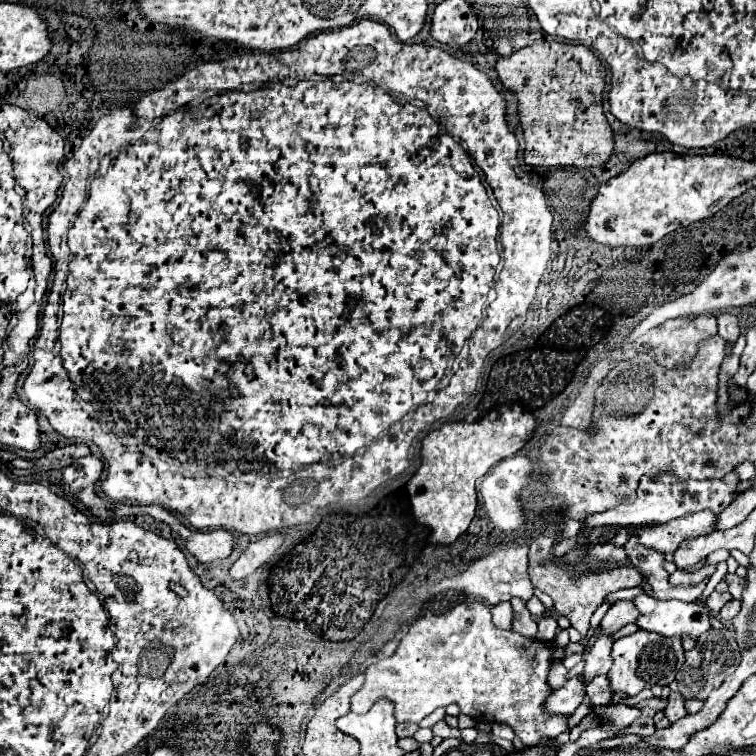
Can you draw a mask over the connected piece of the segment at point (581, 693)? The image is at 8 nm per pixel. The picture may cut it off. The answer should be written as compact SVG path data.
M573 677L561 689L553 691L547 697L545 707L547 711L551 711L551 715L573 715L583 697L585 697L585 685L579 681L579 677Z

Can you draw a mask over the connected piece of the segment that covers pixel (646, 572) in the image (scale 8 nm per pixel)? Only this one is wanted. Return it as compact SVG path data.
M635 537L629 539L629 543L625 545L625 551L627 551L631 565L637 567L643 573L645 583L653 587L653 593L657 599L693 599L697 601L710 579L707 577L695 587L673 587L669 583L667 571L663 569L665 557L661 553L655 553L653 549L643 547Z

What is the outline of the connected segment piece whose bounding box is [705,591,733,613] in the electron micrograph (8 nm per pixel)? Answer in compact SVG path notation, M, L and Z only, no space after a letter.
M713 591L705 605L707 605L711 611L715 611L715 613L717 613L717 611L719 611L727 601L731 601L731 599L733 599L733 595L731 595L729 591L725 591L725 593L717 593L717 591Z

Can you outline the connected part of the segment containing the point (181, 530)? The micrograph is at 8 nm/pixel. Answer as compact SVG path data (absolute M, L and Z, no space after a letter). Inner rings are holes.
M177 517L171 525L175 533L179 533L185 541L185 547L191 555L197 557L201 563L211 563L217 559L225 559L233 551L233 535L225 529L215 531L195 531L187 525L183 525Z

